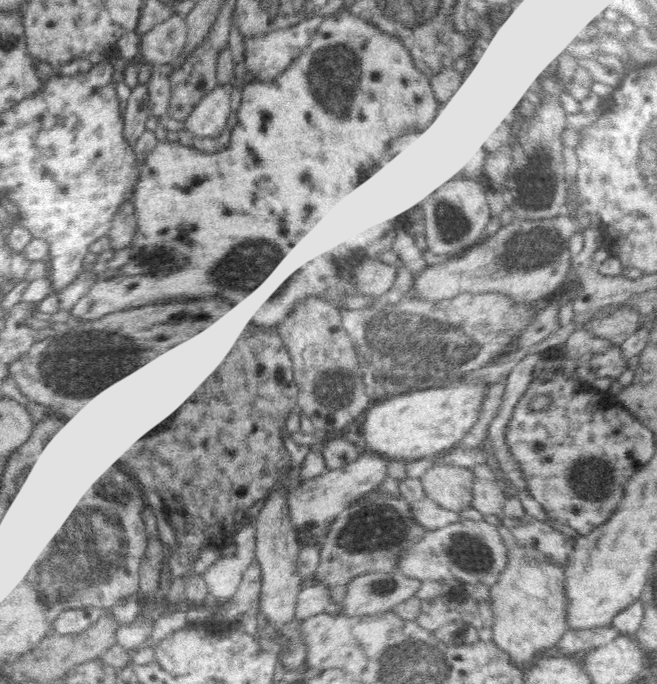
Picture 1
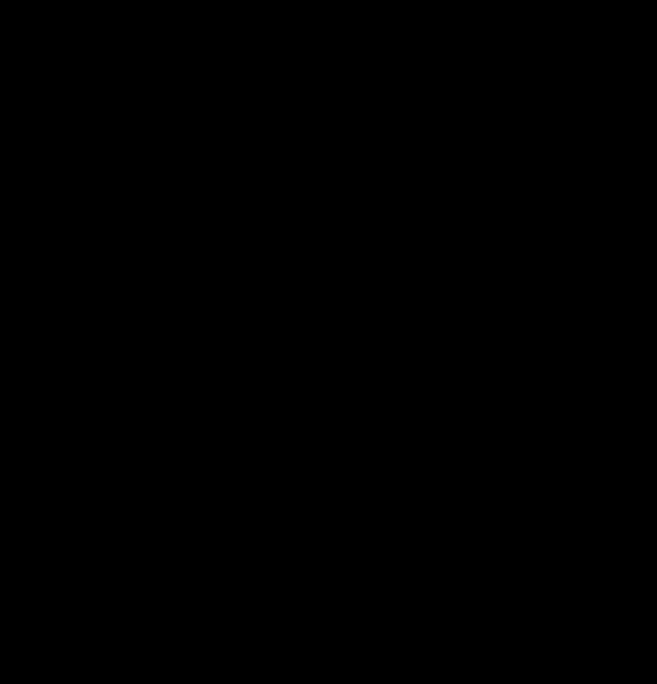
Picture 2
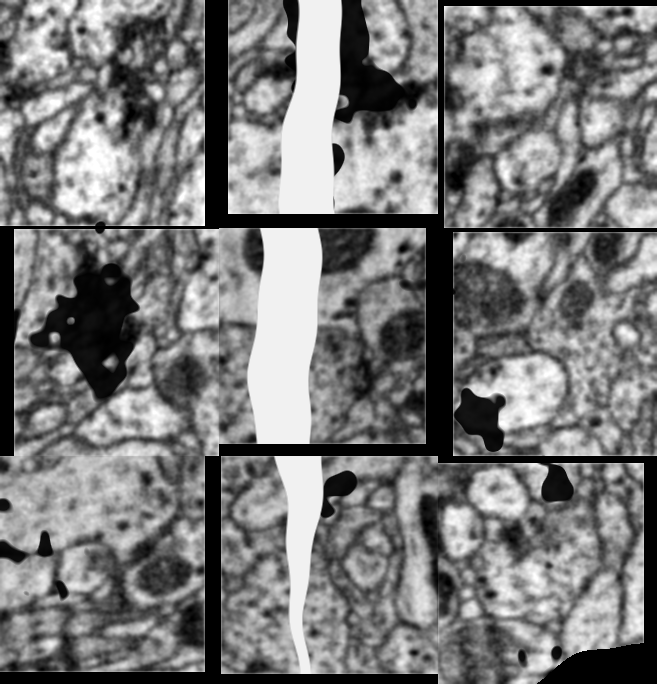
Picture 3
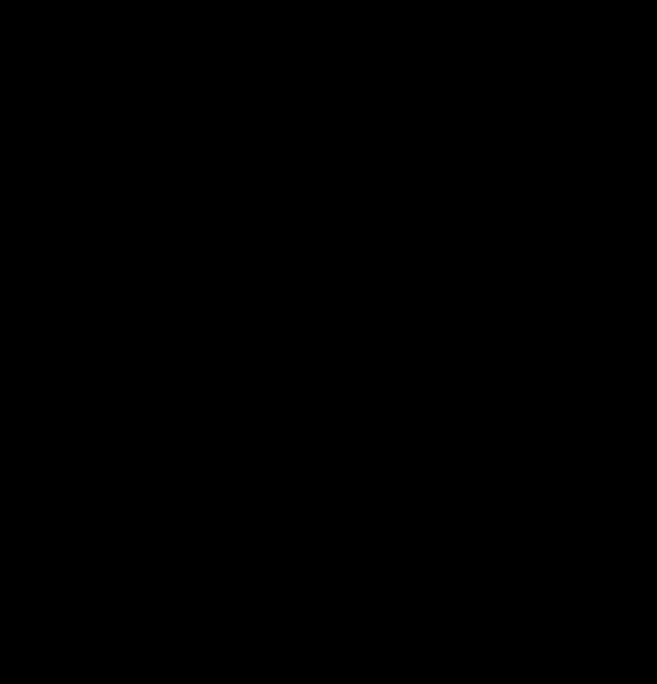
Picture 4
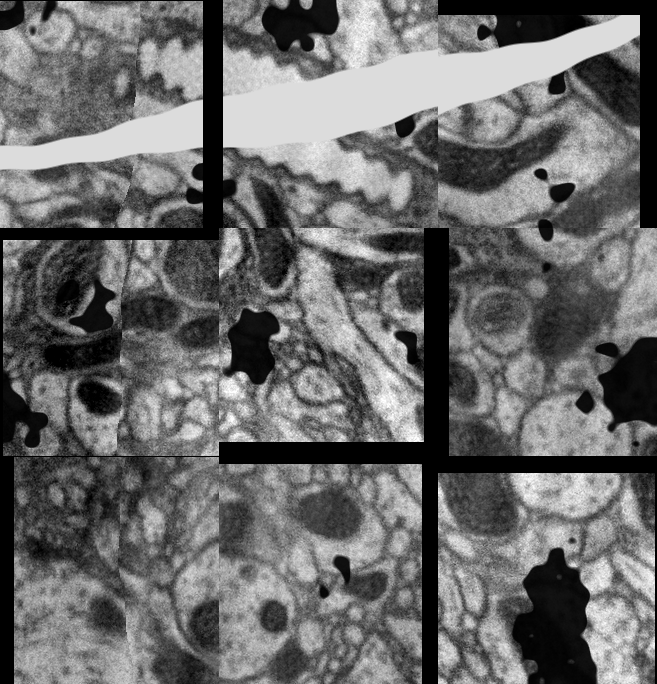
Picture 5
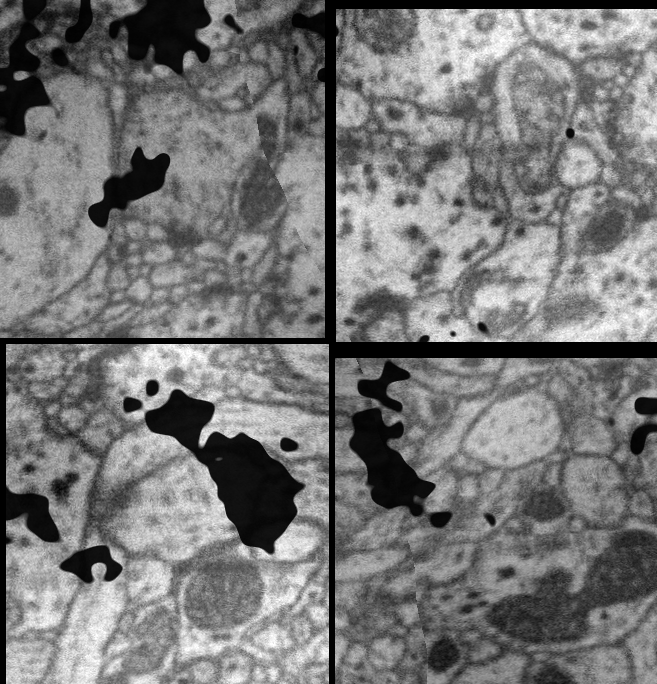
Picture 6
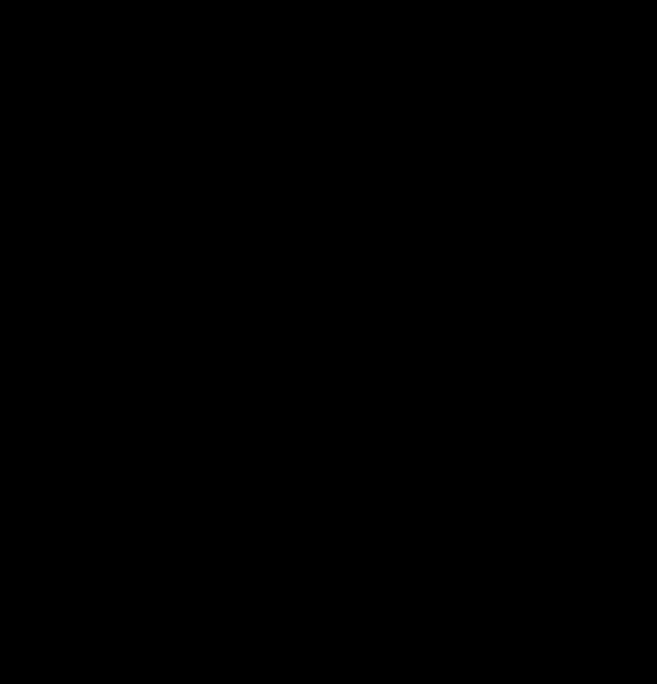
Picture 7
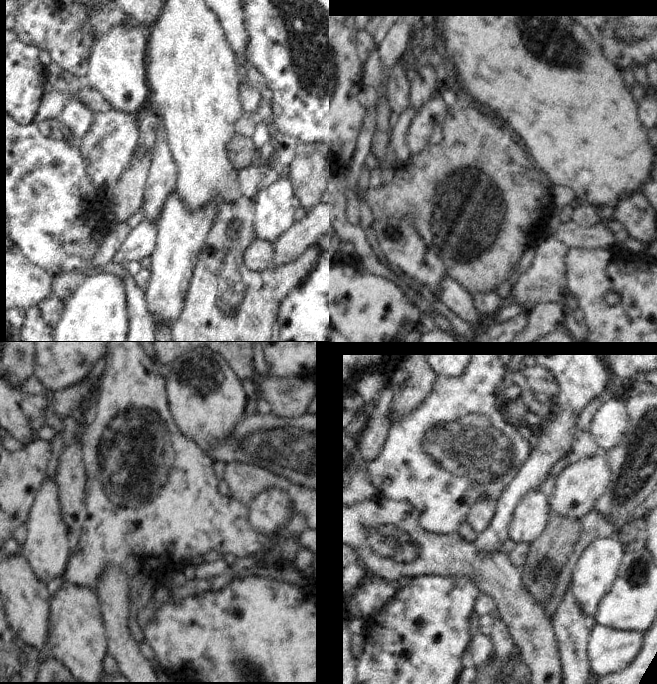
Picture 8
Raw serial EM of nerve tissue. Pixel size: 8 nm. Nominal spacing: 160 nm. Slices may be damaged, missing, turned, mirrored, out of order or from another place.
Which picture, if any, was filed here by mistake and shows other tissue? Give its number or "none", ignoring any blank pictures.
5

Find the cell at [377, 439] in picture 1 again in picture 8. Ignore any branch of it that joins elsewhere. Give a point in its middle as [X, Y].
[88, 336]

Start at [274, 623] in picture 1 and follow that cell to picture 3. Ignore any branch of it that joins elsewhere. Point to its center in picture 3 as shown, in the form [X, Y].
[367, 570]

